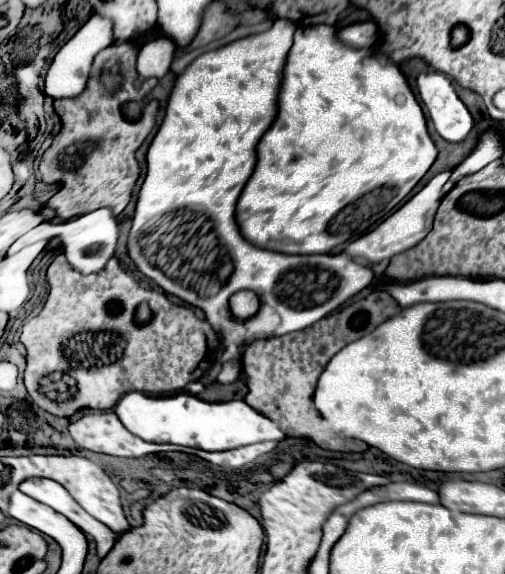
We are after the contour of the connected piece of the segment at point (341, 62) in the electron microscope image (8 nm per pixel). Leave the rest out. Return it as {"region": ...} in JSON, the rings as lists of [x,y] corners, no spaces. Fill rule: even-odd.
{"region":[[[315,24],[315,26],[299,26],[295,32],[293,46],[287,54],[287,62],[283,68],[283,80],[279,88],[279,102],[277,102],[277,118],[271,128],[263,134],[257,144],[257,164],[255,170],[245,184],[239,202],[237,202],[237,224],[241,228],[241,236],[251,242],[253,246],[281,252],[281,254],[327,254],[335,246],[345,244],[351,238],[359,238],[371,230],[375,230],[385,218],[389,218],[403,198],[419,184],[419,180],[429,172],[433,162],[437,160],[437,148],[427,132],[425,114],[411,92],[405,76],[397,68],[397,64],[379,52],[369,52],[369,48],[353,48],[339,40],[337,28],[329,24]]]}

